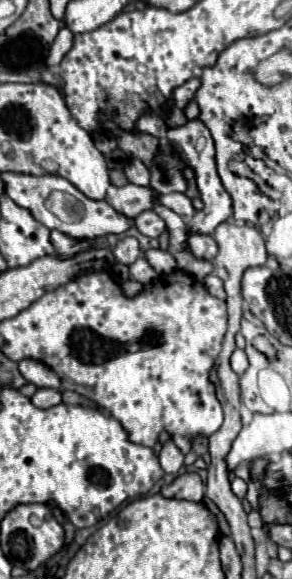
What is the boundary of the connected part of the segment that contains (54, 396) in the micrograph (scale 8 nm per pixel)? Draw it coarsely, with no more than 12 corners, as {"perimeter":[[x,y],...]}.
{"perimeter":[[37,389],[31,403],[49,409],[61,403],[57,389]]}

